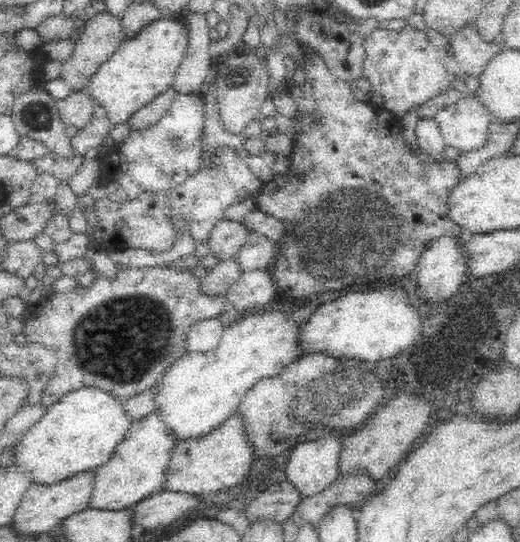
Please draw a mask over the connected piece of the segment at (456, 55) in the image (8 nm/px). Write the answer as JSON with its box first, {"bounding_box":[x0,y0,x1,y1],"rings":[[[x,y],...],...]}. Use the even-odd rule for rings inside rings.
{"bounding_box":[360,25,499,118],"rings":[[[407,25],[401,31],[389,29],[375,29],[368,33],[367,38],[362,40],[362,57],[360,58],[360,76],[369,84],[369,96],[380,98],[381,107],[391,113],[395,118],[403,118],[409,112],[413,112],[421,103],[436,95],[443,87],[451,85],[452,80],[462,80],[467,72],[477,75],[484,64],[499,51],[498,44],[485,44],[472,30],[472,25],[465,26],[455,39],[449,38],[452,46],[449,53],[437,49],[429,43],[425,35],[419,30]]]}

